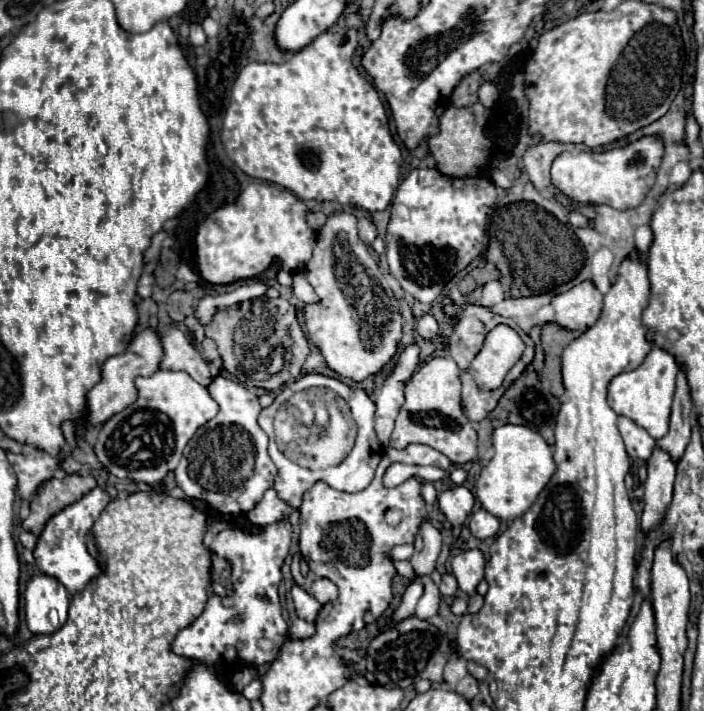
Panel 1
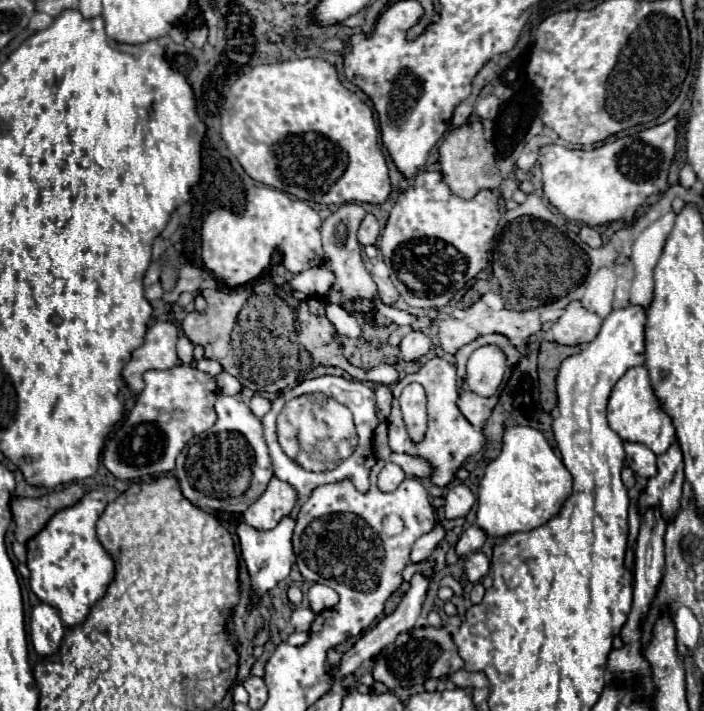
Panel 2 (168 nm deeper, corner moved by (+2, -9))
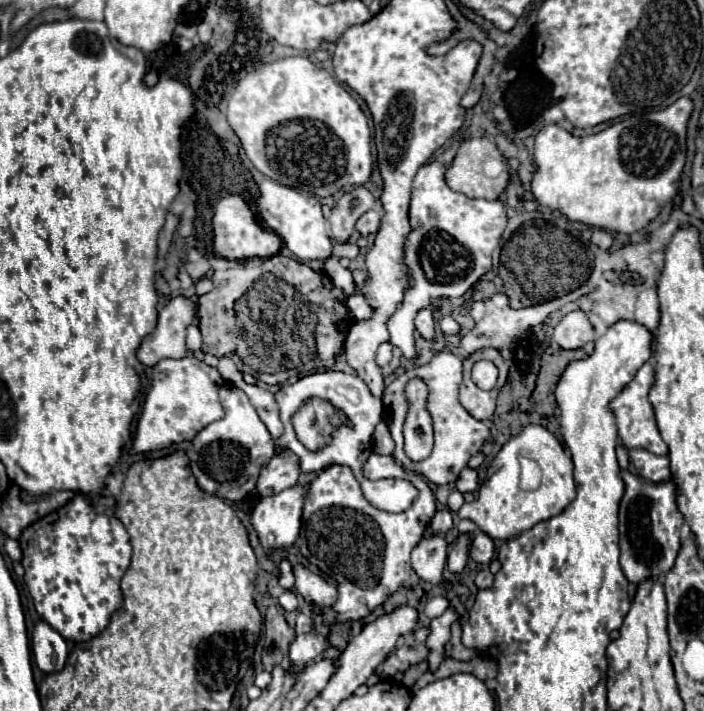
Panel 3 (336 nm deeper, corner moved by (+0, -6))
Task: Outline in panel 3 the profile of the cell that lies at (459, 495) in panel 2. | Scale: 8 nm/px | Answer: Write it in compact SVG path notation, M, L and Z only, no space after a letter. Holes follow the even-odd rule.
M462 469L460 477L456 479L456 489L460 493L474 493L478 489L478 475L474 469Z

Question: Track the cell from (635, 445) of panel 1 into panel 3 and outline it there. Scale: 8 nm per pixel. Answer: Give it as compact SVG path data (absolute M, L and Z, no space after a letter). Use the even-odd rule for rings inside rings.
M630 449L628 455L640 477L654 481L654 483L670 479L670 459L668 457L654 455L646 449Z

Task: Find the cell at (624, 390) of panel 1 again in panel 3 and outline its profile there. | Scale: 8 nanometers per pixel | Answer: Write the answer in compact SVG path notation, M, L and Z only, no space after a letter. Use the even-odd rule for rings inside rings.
M644 363L634 379L618 393L618 397L610 403L610 411L614 413L616 417L616 427L618 427L618 435L622 439L622 443L628 447L628 449L634 449L634 447L640 447L640 449L648 449L652 451L654 455L668 455L668 445L664 443L664 439L660 437L660 431L656 427L656 419L654 419L654 411L652 411L652 405L648 401L648 391L654 383L654 367L650 363Z

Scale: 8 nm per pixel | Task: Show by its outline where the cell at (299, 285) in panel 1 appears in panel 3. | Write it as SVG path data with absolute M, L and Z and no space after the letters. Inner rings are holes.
M420 309L416 315L416 331L422 335L422 339L432 341L434 333L436 333L436 319L434 313L430 309Z

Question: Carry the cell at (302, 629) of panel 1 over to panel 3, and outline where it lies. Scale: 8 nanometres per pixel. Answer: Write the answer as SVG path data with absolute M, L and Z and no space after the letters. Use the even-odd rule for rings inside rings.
M316 631L296 635L296 639L290 643L290 661L296 665L292 671L298 673L306 663L314 661L314 657L318 657L326 647L328 641Z

